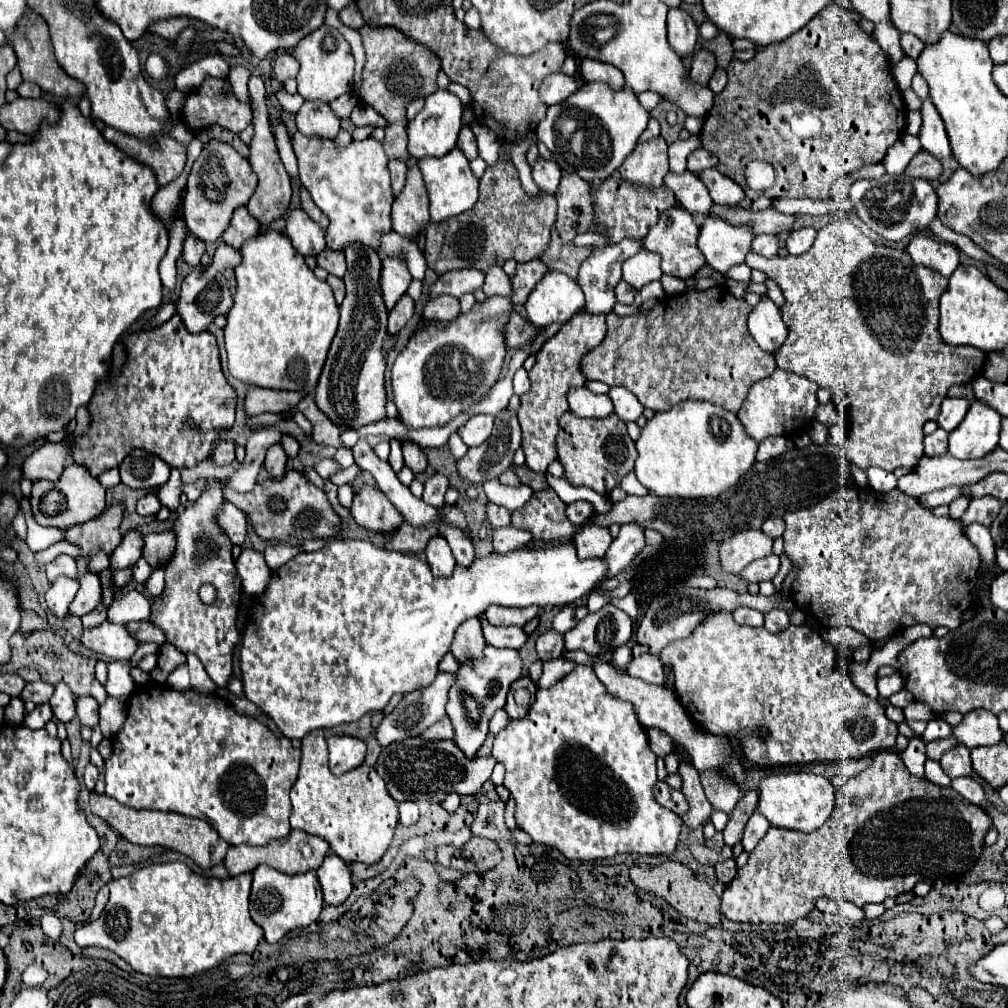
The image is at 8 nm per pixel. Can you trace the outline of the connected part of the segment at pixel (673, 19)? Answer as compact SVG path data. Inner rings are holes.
M682 8L668 10L668 42L680 56L694 52L694 46L698 42L698 26Z

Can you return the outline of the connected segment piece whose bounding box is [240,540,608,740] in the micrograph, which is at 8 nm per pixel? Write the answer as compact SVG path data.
M328 540L326 546L318 552L302 552L298 558L292 558L292 562L286 562L278 568L272 570L272 576L268 580L266 590L256 596L248 608L248 622L242 632L242 644L240 644L240 670L242 670L242 686L244 686L244 696L258 706L268 718L274 720L278 730L294 740L302 738L306 732L314 728L332 728L338 724L348 724L348 722L358 722L364 714L384 710L388 700L400 692L412 692L426 688L438 674L438 662L442 656L450 650L450 644L454 640L454 630L466 620L466 618L476 618L482 614L490 604L500 604L500 606L510 606L510 608L524 608L524 606L568 606L574 604L578 598L588 594L594 586L602 582L608 574L608 564L606 558L590 558L590 560L580 560L576 554L576 546L572 542L560 544L560 546L546 546L546 548L530 548L522 546L518 550L512 550L508 554L498 554L492 552L484 558L476 558L474 566L470 568L460 568L456 566L454 574L450 578L434 578L428 564L418 560L412 554L402 554L402 552L386 552L378 546L372 546L370 542L360 542L360 540Z

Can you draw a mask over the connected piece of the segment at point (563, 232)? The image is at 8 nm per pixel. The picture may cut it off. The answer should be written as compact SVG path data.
M566 174L560 180L556 190L558 212L556 212L556 230L564 242L572 242L576 234L582 234L590 228L592 222L592 202L590 202L590 184L578 178L576 174Z

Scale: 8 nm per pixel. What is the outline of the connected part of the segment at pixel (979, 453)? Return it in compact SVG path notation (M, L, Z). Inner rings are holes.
M974 400L964 422L948 436L948 452L956 458L982 458L998 446L1000 420L996 410Z

